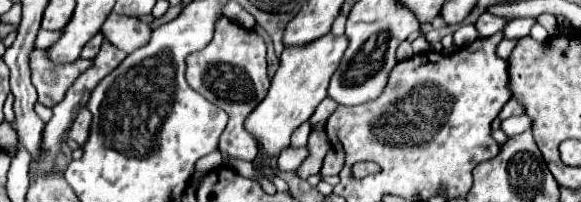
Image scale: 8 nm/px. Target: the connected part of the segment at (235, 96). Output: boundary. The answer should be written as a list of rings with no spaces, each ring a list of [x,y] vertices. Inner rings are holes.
[[[221,16],[221,20],[217,22],[217,28],[215,28],[213,42],[207,48],[203,48],[201,52],[195,52],[195,54],[189,56],[189,60],[187,60],[187,82],[189,82],[189,86],[195,88],[195,92],[205,96],[209,102],[217,104],[229,116],[229,122],[227,122],[227,126],[225,126],[225,130],[223,130],[223,134],[219,138],[219,150],[227,152],[231,158],[241,158],[241,160],[253,162],[259,156],[259,148],[257,148],[257,140],[253,138],[253,134],[249,134],[245,130],[245,118],[267,96],[267,90],[269,90],[269,76],[267,76],[267,64],[265,64],[263,38],[255,30],[247,30],[247,28],[239,26],[237,22],[229,20],[227,16]]]

